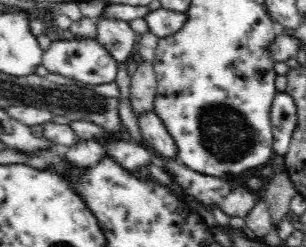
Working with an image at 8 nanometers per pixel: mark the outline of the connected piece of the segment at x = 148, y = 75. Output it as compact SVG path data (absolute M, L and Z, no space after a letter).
M134 60L134 71L130 81L130 104L139 117L145 111L153 111L157 78L152 63Z

